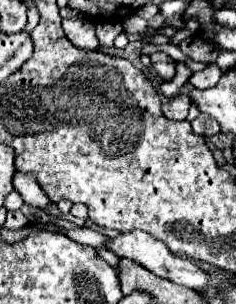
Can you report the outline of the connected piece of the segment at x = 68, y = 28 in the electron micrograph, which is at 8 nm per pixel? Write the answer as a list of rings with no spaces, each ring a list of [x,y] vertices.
[[[77,18],[63,20],[63,30],[75,46],[87,48],[87,50],[99,50],[99,40],[95,36],[95,24],[91,20],[77,20]]]

